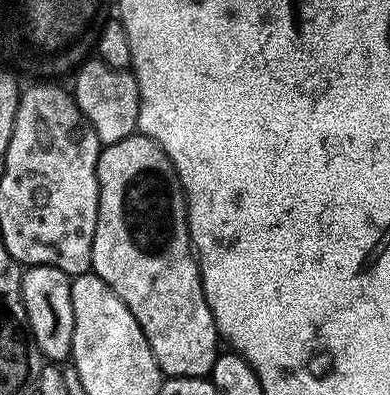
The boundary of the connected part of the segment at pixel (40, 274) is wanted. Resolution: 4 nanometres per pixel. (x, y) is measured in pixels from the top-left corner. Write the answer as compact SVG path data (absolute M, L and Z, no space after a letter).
M30 266L23 273L21 291L29 327L35 336L35 344L42 359L53 364L64 363L73 353L75 316L71 308L70 281L70 275L50 266Z

